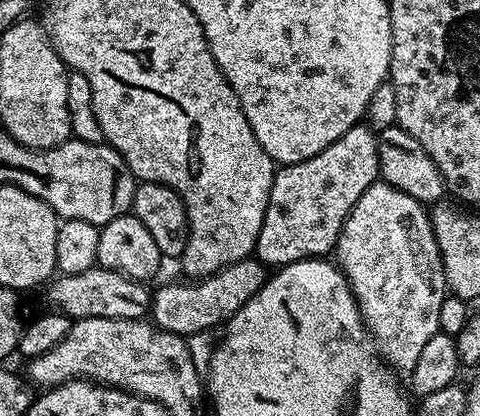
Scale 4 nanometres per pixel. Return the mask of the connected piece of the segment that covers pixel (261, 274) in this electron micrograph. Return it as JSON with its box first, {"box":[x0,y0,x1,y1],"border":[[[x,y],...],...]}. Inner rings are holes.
{"box":[149,256,267,334],"border":[[[251,256],[233,262],[231,266],[225,266],[220,272],[207,278],[170,282],[167,286],[153,291],[149,317],[161,330],[173,334],[202,334],[205,330],[218,325],[221,327],[234,318],[236,312],[240,312],[240,308],[244,308],[244,304],[248,304],[248,300],[252,300],[252,296],[260,292],[267,277],[267,267],[263,266],[257,257]]]}

